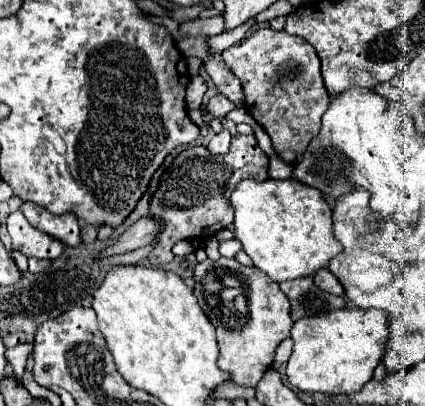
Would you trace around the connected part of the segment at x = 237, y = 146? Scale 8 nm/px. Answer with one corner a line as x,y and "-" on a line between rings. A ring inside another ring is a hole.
235,135
227,155
207,159
207,147
195,145
183,149
173,163
163,171
157,191
149,203
149,215
163,221
163,229
155,237
155,247
149,253
153,265
173,261
171,247
181,239
207,239
233,223
233,207
229,205
231,191
243,179
265,179
265,153
255,137

